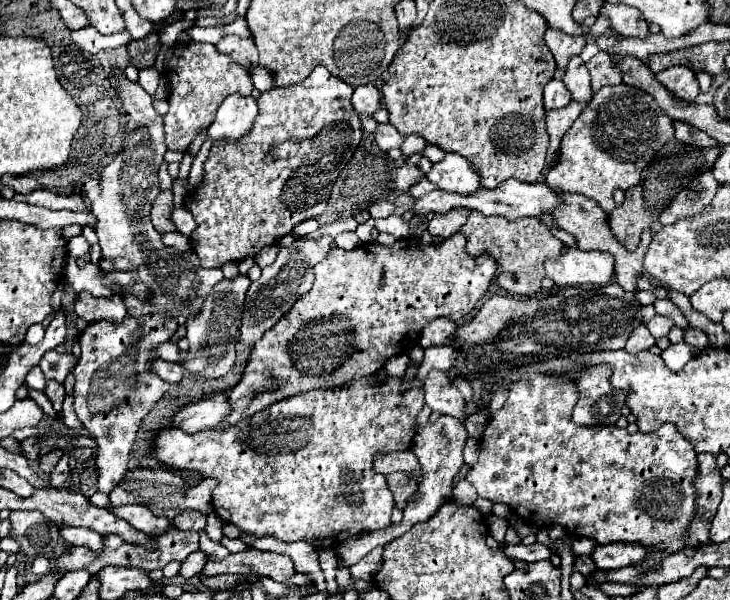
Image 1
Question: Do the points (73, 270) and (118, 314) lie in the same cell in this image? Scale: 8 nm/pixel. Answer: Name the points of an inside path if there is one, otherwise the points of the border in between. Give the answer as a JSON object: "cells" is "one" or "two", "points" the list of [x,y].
{"cells":"two","points":[[77,295],[82,294],[83,292],[89,292],[89,294],[92,294],[94,297],[97,298],[112,298],[114,296],[114,293]]}

